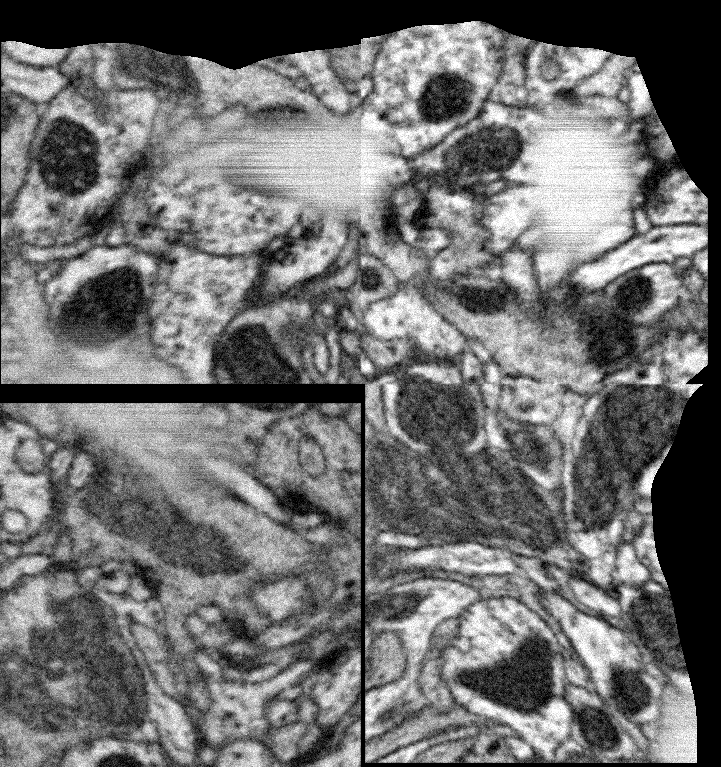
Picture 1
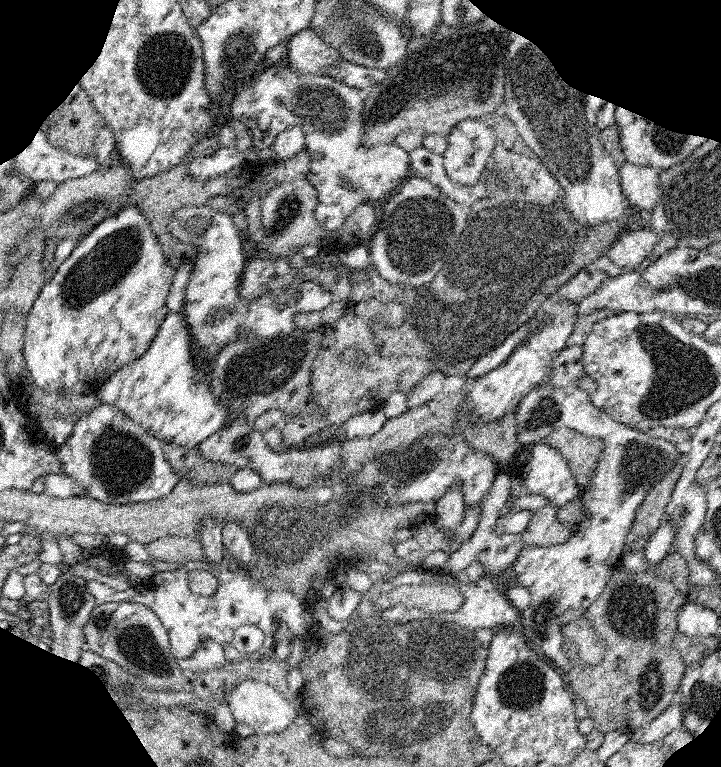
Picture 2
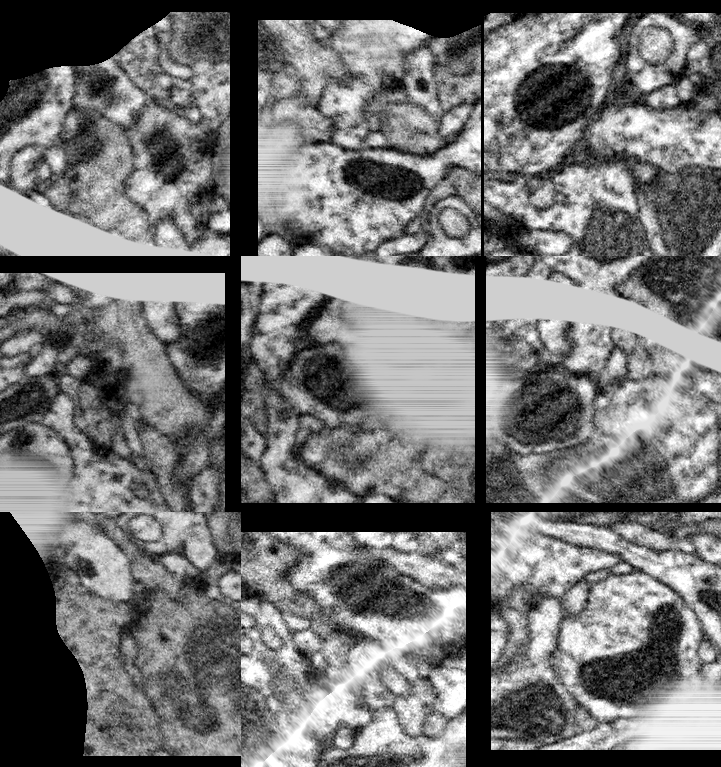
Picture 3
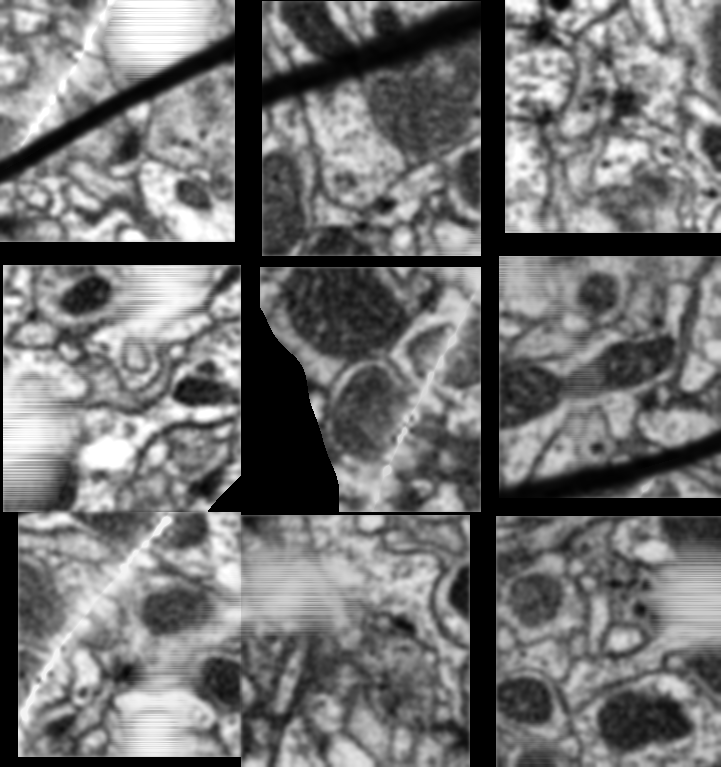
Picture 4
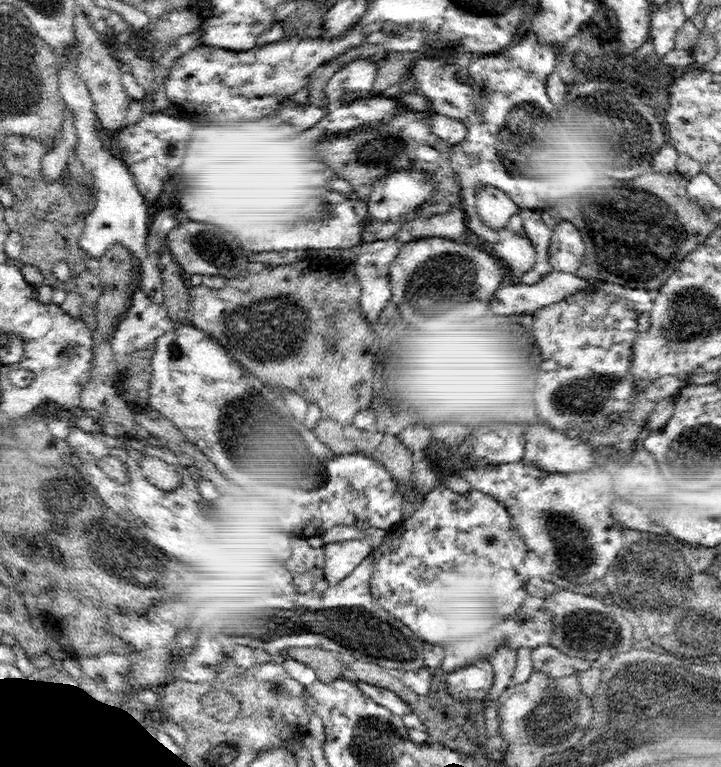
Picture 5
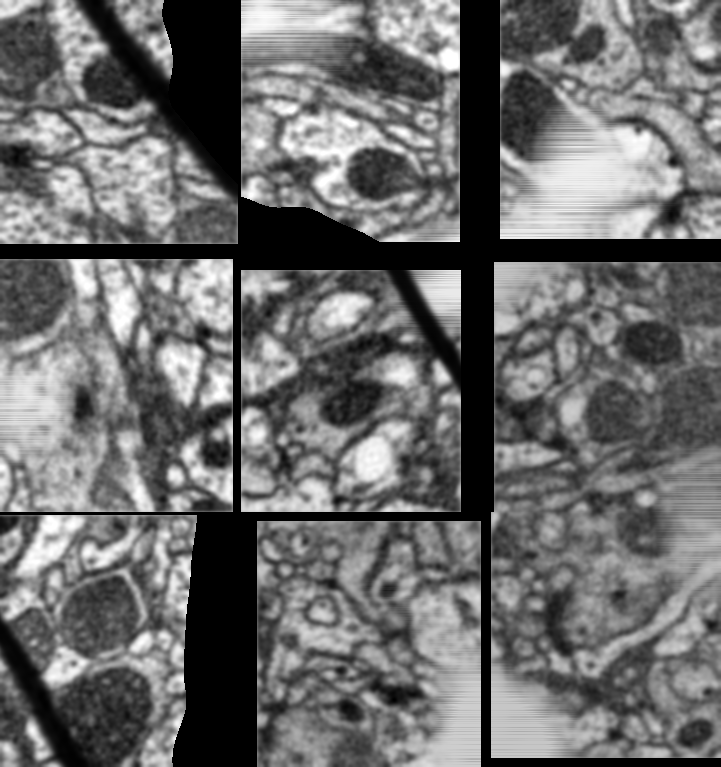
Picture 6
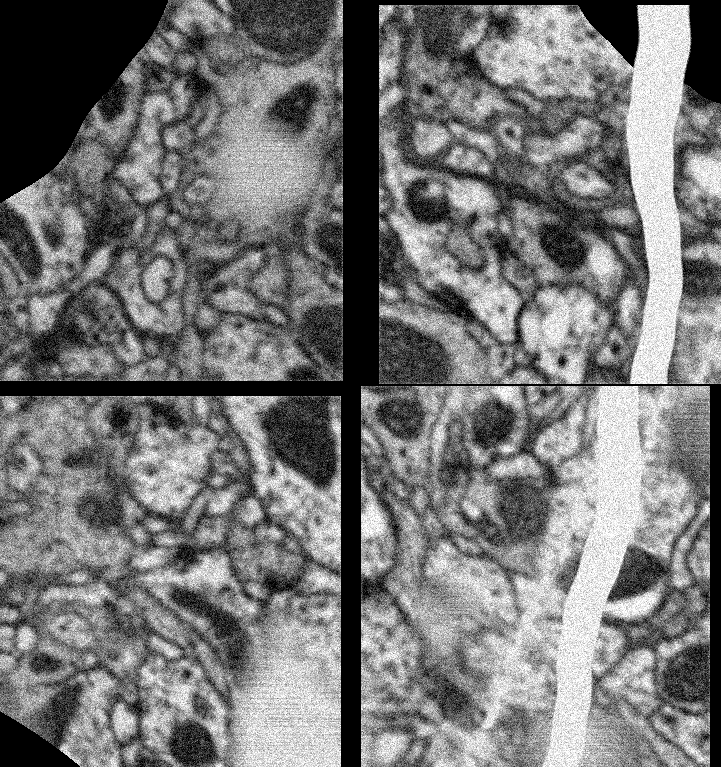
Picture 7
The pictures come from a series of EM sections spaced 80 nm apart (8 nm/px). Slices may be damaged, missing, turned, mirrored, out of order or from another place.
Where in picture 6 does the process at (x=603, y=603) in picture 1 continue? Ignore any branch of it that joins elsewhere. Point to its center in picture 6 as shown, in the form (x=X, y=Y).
(x=98, y=131)

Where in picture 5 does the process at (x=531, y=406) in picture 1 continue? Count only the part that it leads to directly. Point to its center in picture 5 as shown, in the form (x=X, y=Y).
(x=511, y=300)

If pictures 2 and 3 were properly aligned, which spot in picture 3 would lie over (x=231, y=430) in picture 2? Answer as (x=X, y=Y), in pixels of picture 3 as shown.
(x=287, y=398)

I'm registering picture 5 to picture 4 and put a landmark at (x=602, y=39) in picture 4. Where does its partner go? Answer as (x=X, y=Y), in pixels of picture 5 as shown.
(x=130, y=103)

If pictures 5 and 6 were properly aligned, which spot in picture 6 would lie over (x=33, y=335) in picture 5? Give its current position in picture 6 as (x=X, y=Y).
(x=285, y=600)

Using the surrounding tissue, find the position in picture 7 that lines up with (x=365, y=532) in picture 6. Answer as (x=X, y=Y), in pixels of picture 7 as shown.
(x=242, y=223)

